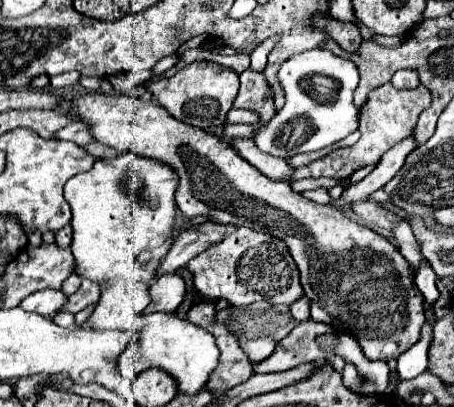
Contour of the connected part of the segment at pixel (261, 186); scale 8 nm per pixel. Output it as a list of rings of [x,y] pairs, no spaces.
[[[89,93],[75,97],[71,111],[93,125],[93,137],[109,145],[117,151],[133,151],[141,157],[163,161],[179,175],[179,187],[175,191],[175,201],[181,213],[189,219],[203,215],[209,221],[219,225],[245,225],[249,229],[271,233],[287,243],[299,271],[301,285],[305,295],[311,299],[311,319],[327,323],[339,331],[353,335],[365,357],[371,361],[389,361],[397,359],[401,353],[411,349],[421,339],[421,327],[425,323],[423,295],[415,285],[415,269],[407,265],[407,259],[401,257],[399,249],[381,237],[379,233],[351,221],[341,209],[333,205],[317,205],[305,199],[301,193],[295,193],[289,183],[273,181],[265,177],[259,169],[241,159],[235,149],[221,137],[207,133],[199,127],[191,127],[187,123],[171,117],[161,105],[151,101],[141,101],[133,95],[105,95],[105,93]]]

